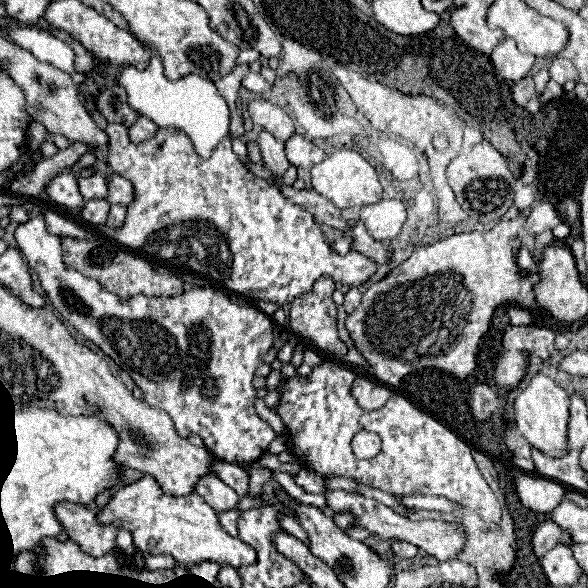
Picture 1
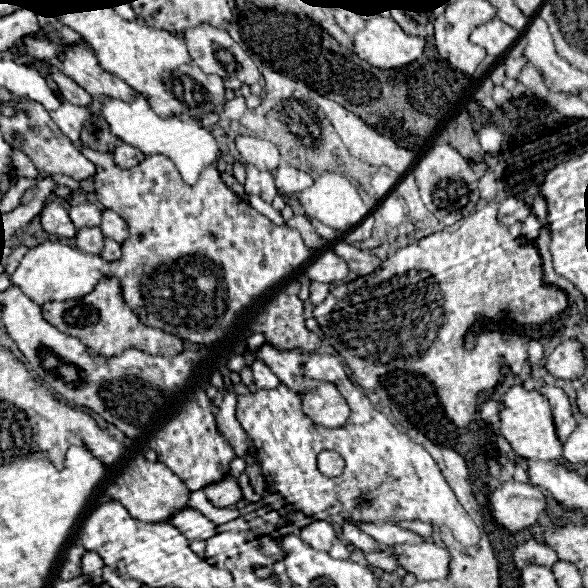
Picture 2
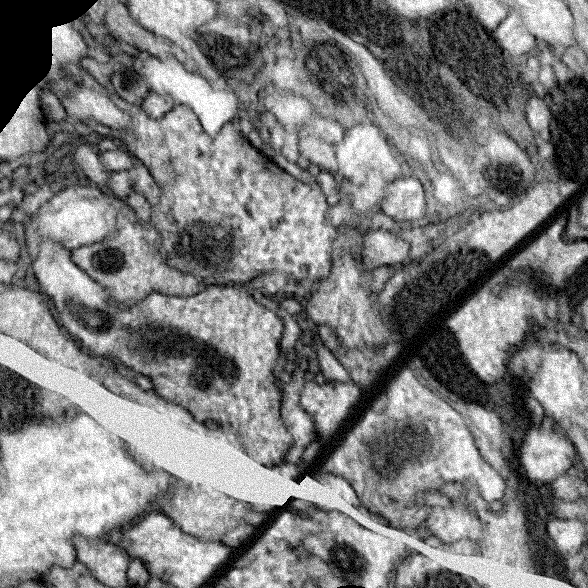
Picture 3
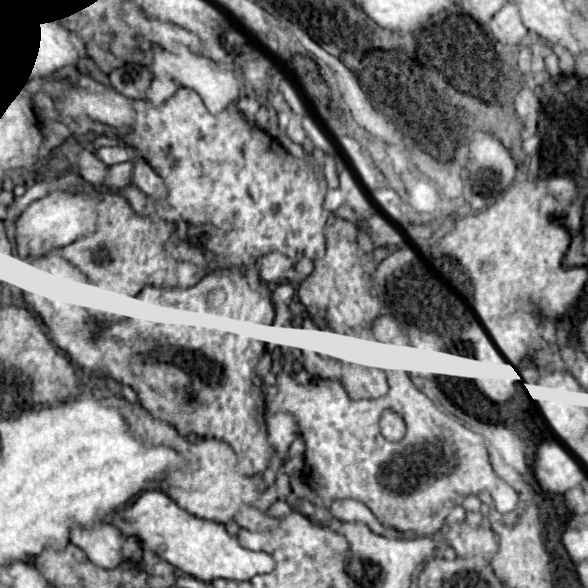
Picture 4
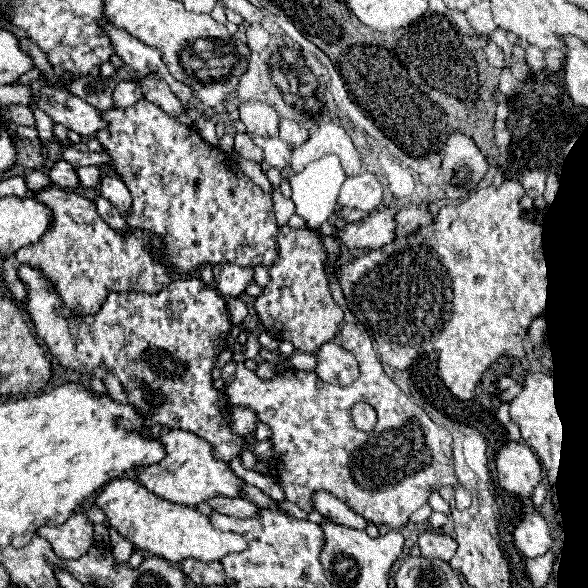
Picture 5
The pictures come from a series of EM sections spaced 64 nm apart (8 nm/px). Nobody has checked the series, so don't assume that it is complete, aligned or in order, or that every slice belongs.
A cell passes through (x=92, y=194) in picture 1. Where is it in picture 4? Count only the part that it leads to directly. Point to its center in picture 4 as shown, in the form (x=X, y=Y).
(x=113, y=156)

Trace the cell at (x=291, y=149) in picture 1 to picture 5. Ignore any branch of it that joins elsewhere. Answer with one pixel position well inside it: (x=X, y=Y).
(x=290, y=130)

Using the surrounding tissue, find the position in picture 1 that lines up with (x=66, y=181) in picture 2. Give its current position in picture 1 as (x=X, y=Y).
(x=83, y=151)

